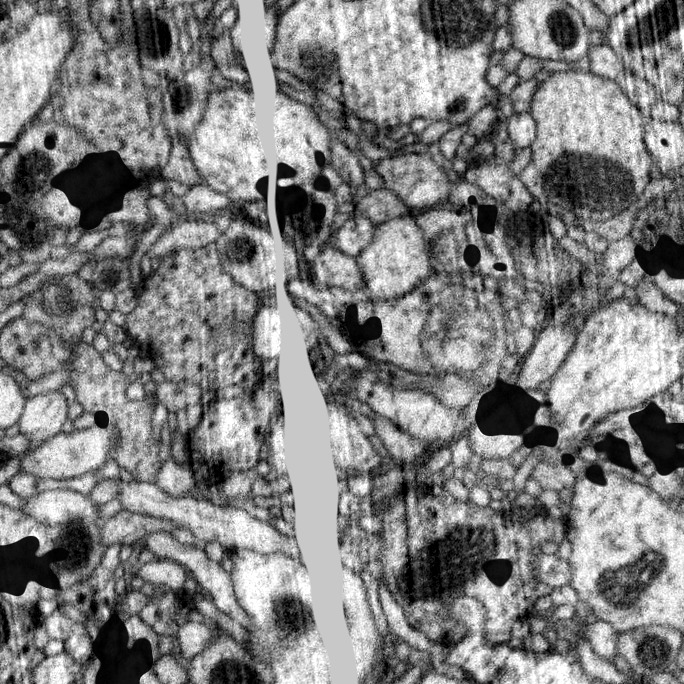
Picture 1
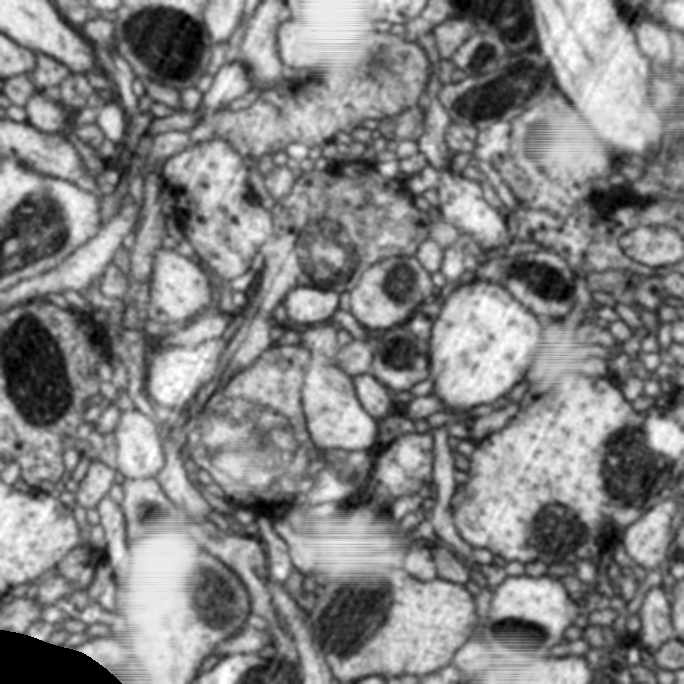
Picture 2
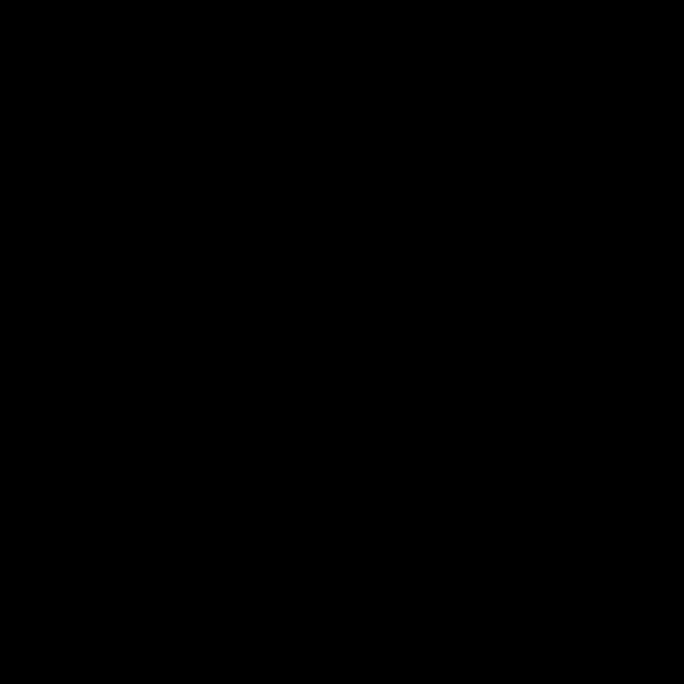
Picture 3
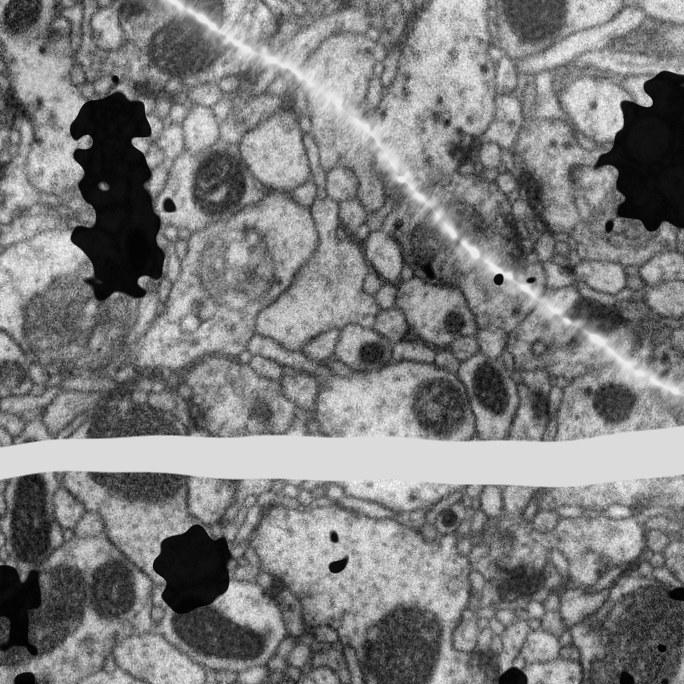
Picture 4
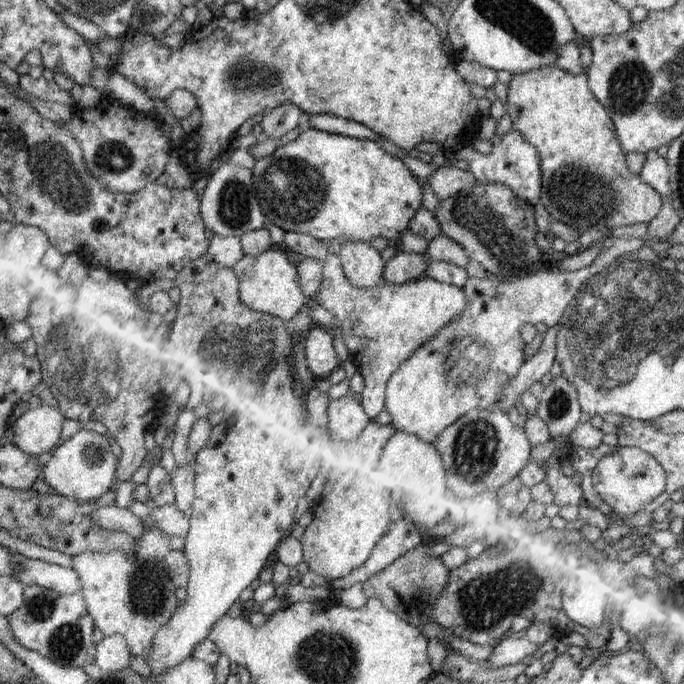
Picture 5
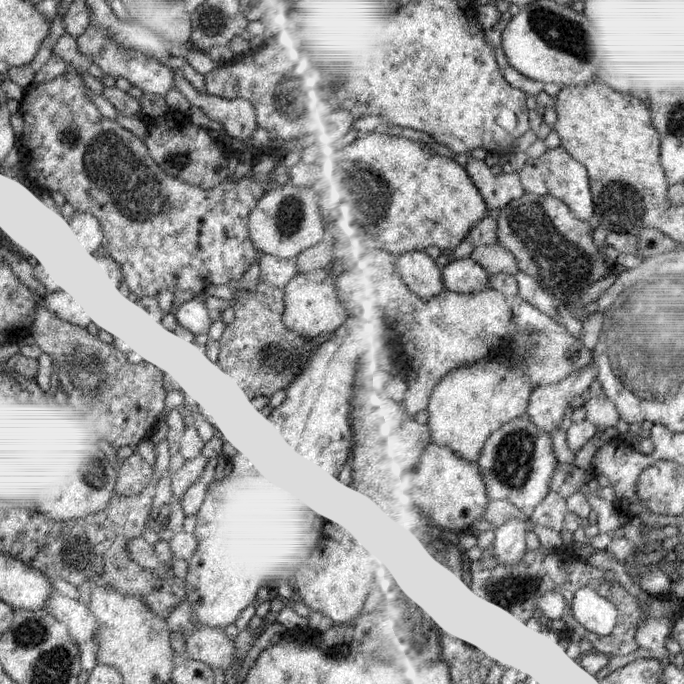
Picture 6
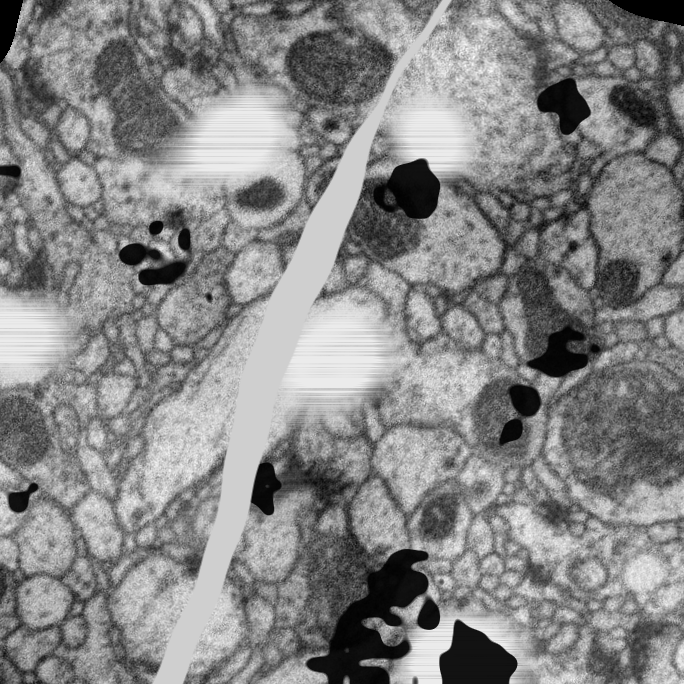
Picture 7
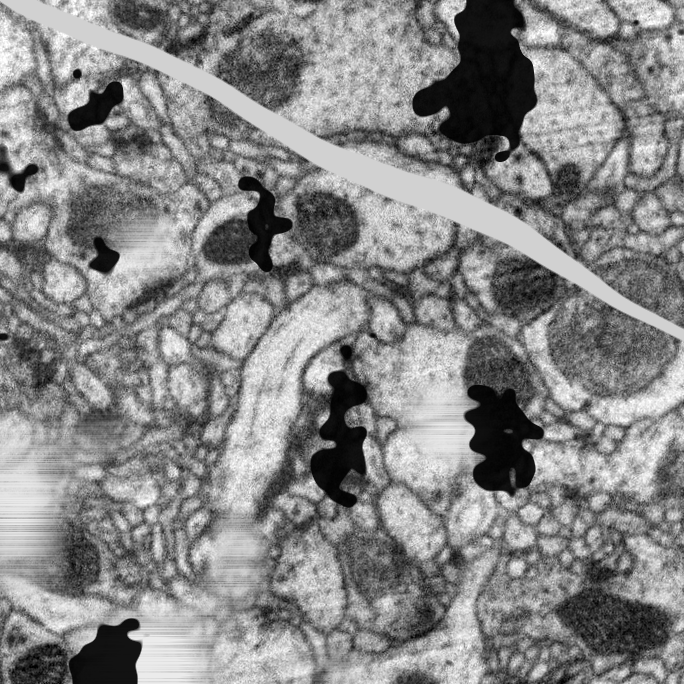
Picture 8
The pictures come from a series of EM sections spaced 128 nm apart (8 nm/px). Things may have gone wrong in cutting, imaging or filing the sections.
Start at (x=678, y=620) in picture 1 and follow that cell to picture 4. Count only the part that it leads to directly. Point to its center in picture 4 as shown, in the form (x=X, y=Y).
(x=38, y=62)

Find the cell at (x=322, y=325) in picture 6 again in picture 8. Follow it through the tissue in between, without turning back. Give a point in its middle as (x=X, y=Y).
(x=247, y=318)

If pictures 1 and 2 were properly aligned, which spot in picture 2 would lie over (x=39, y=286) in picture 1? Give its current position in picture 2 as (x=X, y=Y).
(x=428, y=97)

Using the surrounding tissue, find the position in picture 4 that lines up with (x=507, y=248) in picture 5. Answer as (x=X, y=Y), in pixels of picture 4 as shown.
(x=210, y=377)

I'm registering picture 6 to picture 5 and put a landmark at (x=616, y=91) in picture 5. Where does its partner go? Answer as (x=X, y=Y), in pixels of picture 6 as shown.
(x=668, y=115)

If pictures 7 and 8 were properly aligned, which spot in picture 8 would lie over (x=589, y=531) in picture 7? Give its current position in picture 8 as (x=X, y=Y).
(x=620, y=440)

